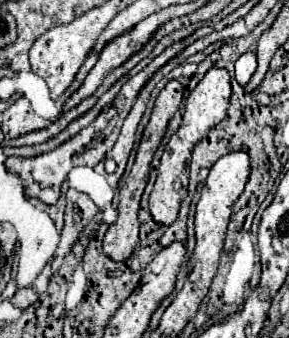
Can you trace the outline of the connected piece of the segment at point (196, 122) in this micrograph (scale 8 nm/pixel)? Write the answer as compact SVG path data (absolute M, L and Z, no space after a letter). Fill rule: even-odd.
M218 67L210 69L204 75L204 79L192 89L192 93L186 101L184 121L164 149L164 155L162 155L160 167L158 167L158 177L156 177L152 193L150 193L150 213L152 213L156 223L170 225L178 217L180 203L186 197L186 189L188 189L188 159L190 159L190 153L192 153L194 145L202 137L206 137L206 133L226 117L230 95L232 95L230 75L228 75L226 69L218 69Z

